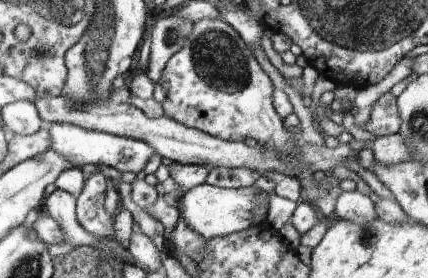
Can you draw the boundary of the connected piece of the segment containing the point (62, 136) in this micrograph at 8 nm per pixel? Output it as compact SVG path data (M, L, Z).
M50 123L47 130L51 135L51 146L55 152L58 152L64 159L69 159L74 166L83 169L90 164L96 166L111 166L119 172L138 173L144 169L145 164L156 152L150 144L127 137L118 137L109 133L100 133L99 131L86 131L77 125L69 123Z

